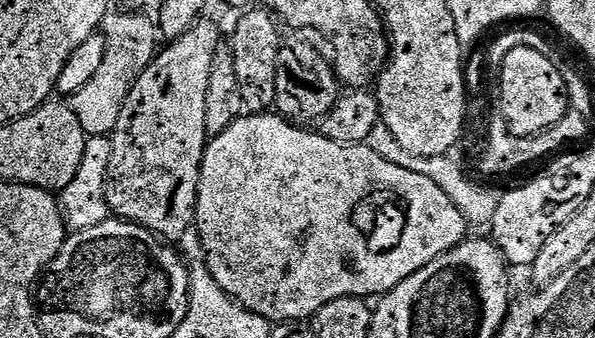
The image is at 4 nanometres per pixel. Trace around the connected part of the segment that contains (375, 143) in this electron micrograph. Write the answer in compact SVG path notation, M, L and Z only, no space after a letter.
M384 122L377 124L375 130L371 131L366 145L371 151L375 151L377 155L387 159L389 163L395 163L396 166L404 167L407 171L414 171L415 174L425 175L432 182L438 184L451 201L460 207L460 211L468 224L472 226L473 224L485 226L492 224L496 208L499 207L502 190L483 185L478 186L475 182L469 181L462 167L453 160L455 158L452 156L448 154L431 157L413 155L411 151L407 151L405 147L400 146L399 141L395 139L395 135L391 133L391 129Z

